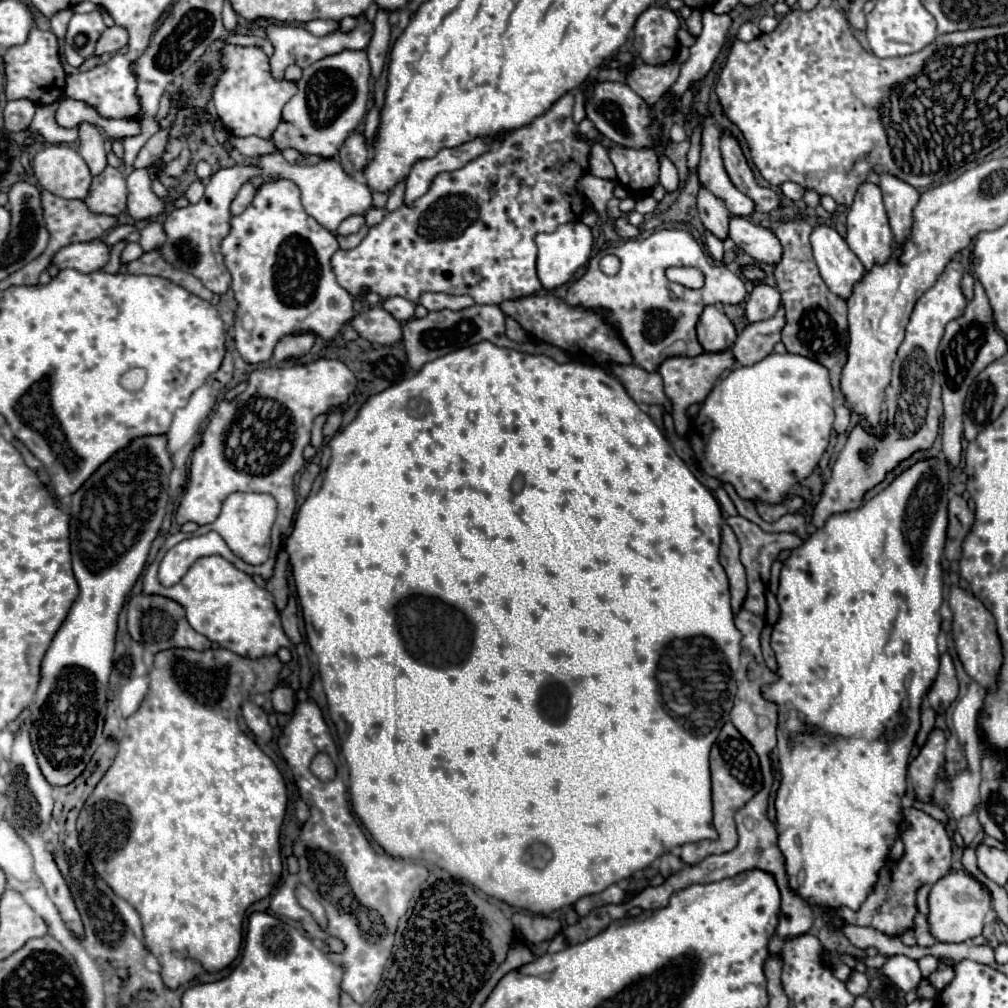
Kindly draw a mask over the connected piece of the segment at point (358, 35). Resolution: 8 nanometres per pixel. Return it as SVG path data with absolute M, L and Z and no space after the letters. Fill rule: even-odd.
M360 22L352 32L344 34L340 30L328 34L328 36L314 36L310 34L308 30L304 30L302 26L290 26L290 24L268 24L264 28L266 32L266 38L268 42L274 46L274 54L270 56L270 74L274 80L282 80L284 78L284 70L290 66L290 64L298 64L300 68L308 68L310 64L318 62L320 58L326 58L326 56L332 56L332 54L338 54L342 50L364 50L372 38L372 24L370 22Z

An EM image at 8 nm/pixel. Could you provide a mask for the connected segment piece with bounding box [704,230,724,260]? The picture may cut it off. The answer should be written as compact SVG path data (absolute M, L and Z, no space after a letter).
M706 230L706 234L704 234L704 242L706 242L706 246L708 246L708 250L710 250L712 258L722 260L722 254L724 254L722 240L718 240L718 238L716 238L712 232L708 232L708 230Z

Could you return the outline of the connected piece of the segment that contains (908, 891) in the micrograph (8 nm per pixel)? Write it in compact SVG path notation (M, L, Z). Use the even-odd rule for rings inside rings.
M902 808L902 818L904 818L900 828L900 836L904 840L902 858L894 862L894 868L892 860L884 862L884 866L878 872L878 882L874 890L868 894L868 898L856 912L850 908L840 910L846 922L858 926L872 926L874 930L888 936L900 936L902 932L914 928L914 916L918 912L916 890L922 884L936 882L938 878L948 874L952 862L952 844L942 822L934 820L932 816L918 808Z

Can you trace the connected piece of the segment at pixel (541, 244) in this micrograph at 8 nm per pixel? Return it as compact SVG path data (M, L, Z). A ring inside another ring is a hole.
M570 222L564 226L558 226L554 234L538 234L536 246L538 246L538 258L536 258L536 274L546 290L554 290L562 284L566 284L574 272L584 266L590 260L592 252L592 232L582 222Z

